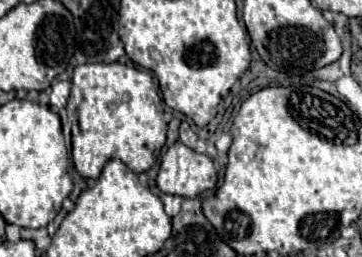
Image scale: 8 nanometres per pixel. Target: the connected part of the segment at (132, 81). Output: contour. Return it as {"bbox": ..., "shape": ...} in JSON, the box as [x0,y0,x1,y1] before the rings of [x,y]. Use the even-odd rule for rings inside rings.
{"bbox":[66,63,173,179],"shape":[[[85,63],[75,67],[71,79],[71,93],[66,107],[72,123],[71,155],[75,169],[81,177],[97,179],[109,159],[123,161],[135,173],[143,173],[155,163],[157,153],[166,143],[168,124],[173,118],[173,111],[164,103],[149,71],[129,67],[125,63]]]}

